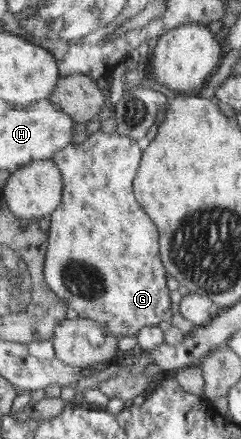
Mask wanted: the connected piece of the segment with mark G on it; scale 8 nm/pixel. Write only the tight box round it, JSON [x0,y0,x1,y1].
[45,131,172,338]

